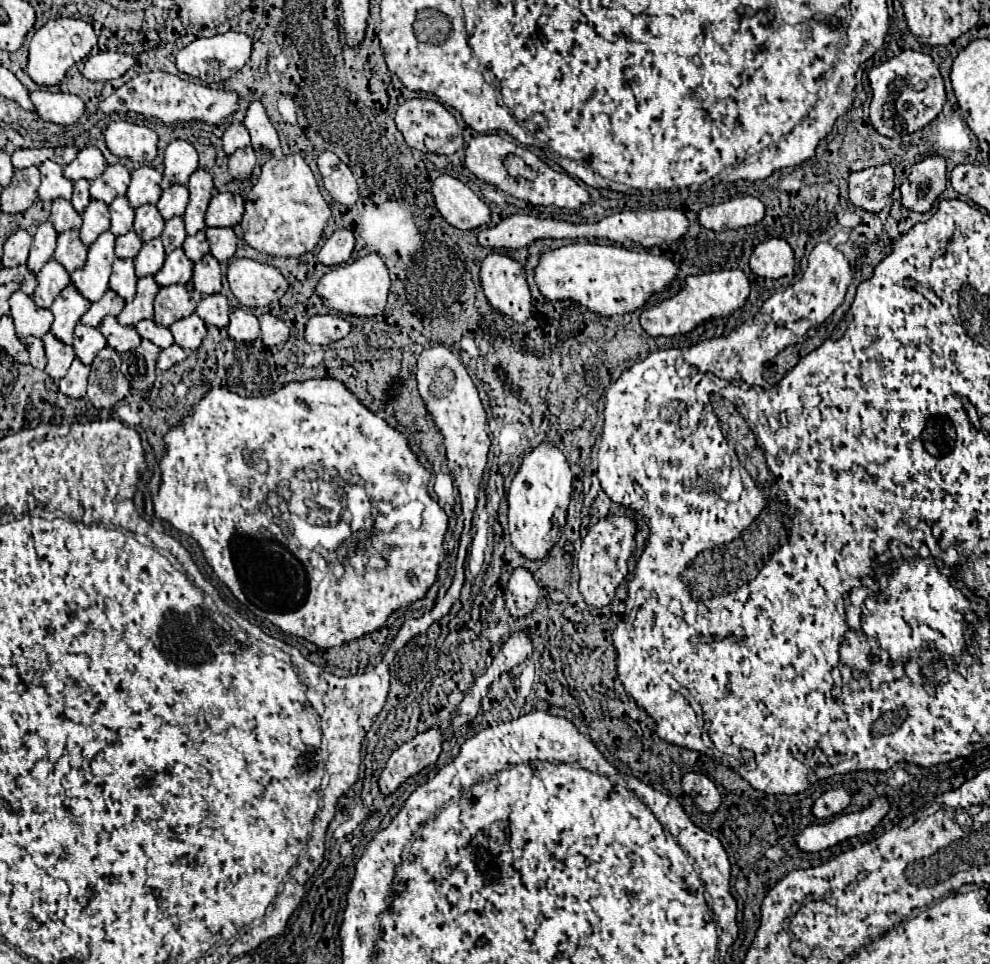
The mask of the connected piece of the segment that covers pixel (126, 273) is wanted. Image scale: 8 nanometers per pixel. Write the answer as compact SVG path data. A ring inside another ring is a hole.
M115 258L113 262L113 272L109 280L109 288L115 290L119 296L123 296L127 302L135 298L135 264L131 258Z

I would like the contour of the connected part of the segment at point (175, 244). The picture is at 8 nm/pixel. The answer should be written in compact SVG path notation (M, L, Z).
M175 216L175 218L169 218L165 222L165 228L163 228L163 246L165 246L165 252L173 252L175 248L181 248L183 246L183 240L185 240L187 232L185 232L185 224L183 224L183 218L181 216Z

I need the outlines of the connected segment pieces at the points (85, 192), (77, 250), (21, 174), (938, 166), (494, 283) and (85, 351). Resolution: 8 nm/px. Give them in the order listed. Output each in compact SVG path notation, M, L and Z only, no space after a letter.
M77 180L77 182L73 184L73 198L71 198L71 204L75 206L77 212L83 212L85 206L89 204L89 200L91 200L91 196L89 196L89 186L91 186L89 180Z
M65 230L57 238L57 248L53 258L65 266L65 270L71 274L87 260L87 246L79 238L79 230Z
M35 166L15 170L11 184L3 188L1 210L9 214L27 210L37 198L37 190L39 190L39 170Z
M927 156L921 162L917 162L911 168L909 178L901 184L901 204L907 210L915 210L915 212L929 212L931 206L935 204L935 200L943 194L947 186L947 166L945 166L945 158L943 156Z
M499 252L481 262L481 284L489 304L517 322L525 322L531 314L531 290L523 270L523 262Z
M77 324L75 326L75 342L73 342L73 348L75 348L75 356L83 362L83 364L91 364L95 354L107 346L107 340L105 336L101 334L99 328L93 328L93 326L85 326L85 324Z

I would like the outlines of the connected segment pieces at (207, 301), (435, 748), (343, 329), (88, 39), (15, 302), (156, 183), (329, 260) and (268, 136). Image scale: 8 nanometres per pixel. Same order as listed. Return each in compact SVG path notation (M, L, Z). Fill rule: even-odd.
M223 294L203 296L199 306L197 306L197 310L195 310L195 314L199 318L203 318L207 324L213 324L213 326L219 326L219 328L227 326L229 312L231 312L229 300Z
M435 726L427 732L417 734L411 742L397 748L391 754L385 770L381 772L379 778L381 792L383 794L395 792L409 776L421 772L429 764L435 764L441 754L441 742L443 742L441 728Z
M317 314L309 318L305 326L305 338L311 344L331 344L345 338L351 330L351 322L343 316L333 314Z
M55 18L49 20L43 28L39 28L29 44L29 64L27 64L27 74L39 84L39 86L51 86L59 84L67 70L83 60L91 48L97 44L97 32L95 28L77 18Z
M17 290L11 300L11 316L15 320L15 330L19 338L23 336L37 336L41 338L53 322L53 314L47 308L39 308L31 296Z
M139 166L131 172L131 184L127 190L127 198L133 208L143 204L157 204L161 196L161 178L163 174L153 166Z
M337 230L333 236L323 244L319 252L319 260L327 266L337 266L345 264L351 258L355 246L355 236L351 230Z
M253 100L251 106L247 108L245 126L247 126L249 134L251 134L251 146L255 150L275 152L279 148L279 134L273 128L261 100Z

